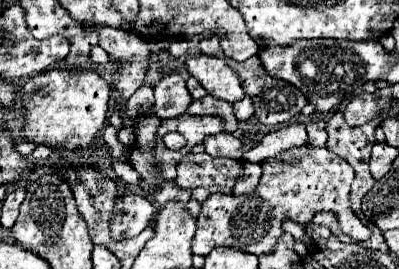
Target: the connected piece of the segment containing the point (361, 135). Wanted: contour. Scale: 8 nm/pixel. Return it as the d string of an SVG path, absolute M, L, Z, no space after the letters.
M337 111L327 121L327 149L343 157L353 169L359 169L359 185L375 183L369 175L369 155L375 143L375 127L375 123L365 123L365 127L349 127L343 119L343 111Z

